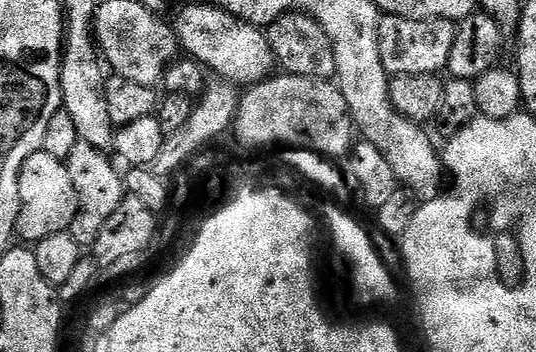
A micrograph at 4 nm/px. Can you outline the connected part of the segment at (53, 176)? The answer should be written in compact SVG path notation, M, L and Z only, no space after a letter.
M44 150L31 154L31 158L23 162L23 170L19 174L16 235L25 239L22 241L36 242L45 236L66 231L76 211L77 195L73 192L73 176L69 173L68 163Z

